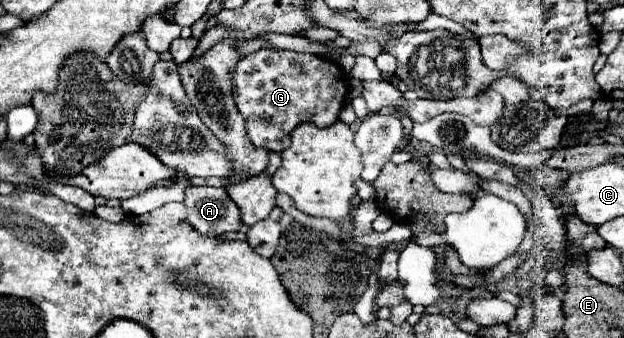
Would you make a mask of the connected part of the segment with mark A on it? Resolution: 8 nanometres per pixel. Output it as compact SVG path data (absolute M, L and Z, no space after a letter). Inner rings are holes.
M187 186L183 204L187 208L187 224L199 234L221 236L241 228L239 208L225 188Z

